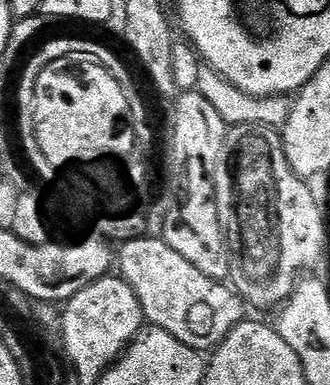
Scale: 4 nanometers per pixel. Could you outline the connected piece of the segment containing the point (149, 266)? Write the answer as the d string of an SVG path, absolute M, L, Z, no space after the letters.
M145 237L142 239L132 239L129 243L123 244L118 251L118 274L121 279L125 279L138 293L138 301L144 310L144 318L149 324L166 333L170 337L178 337L182 345L193 347L195 351L201 353L211 353L220 346L221 341L230 334L238 324L245 322L246 304L235 290L227 282L206 277L199 269L194 269L186 257L181 257L170 249L170 245L165 243L163 238L152 239Z

